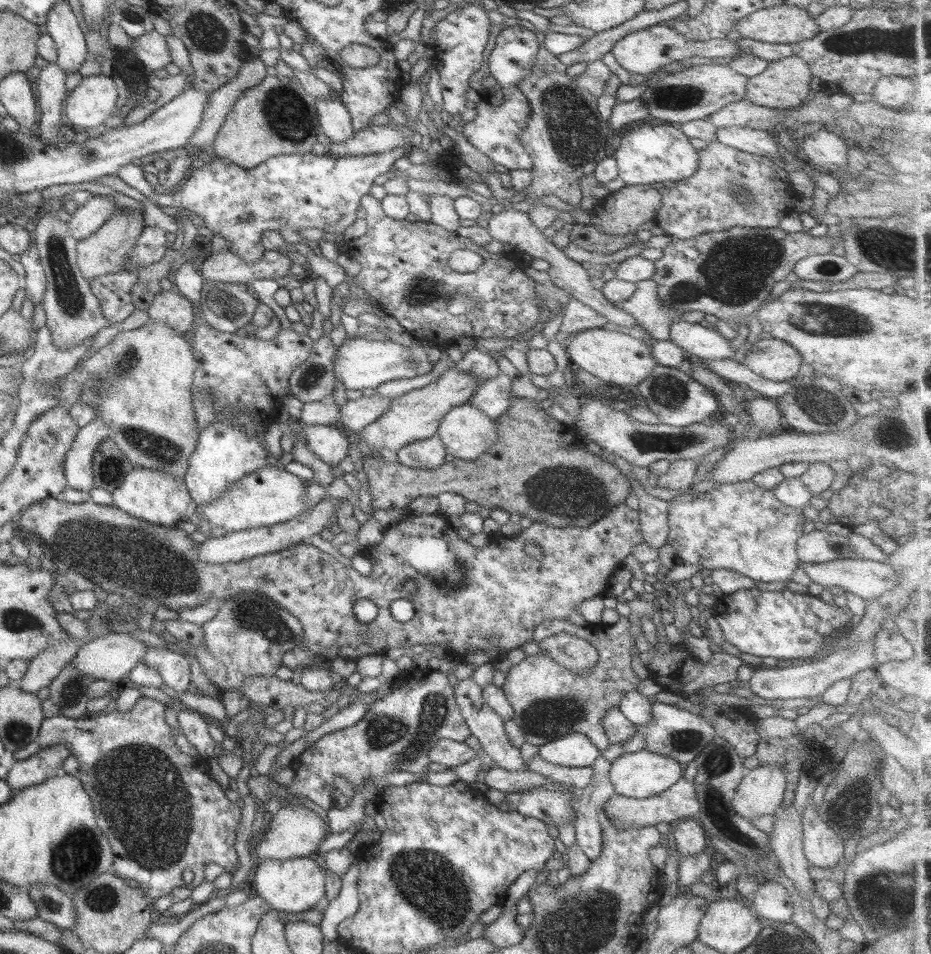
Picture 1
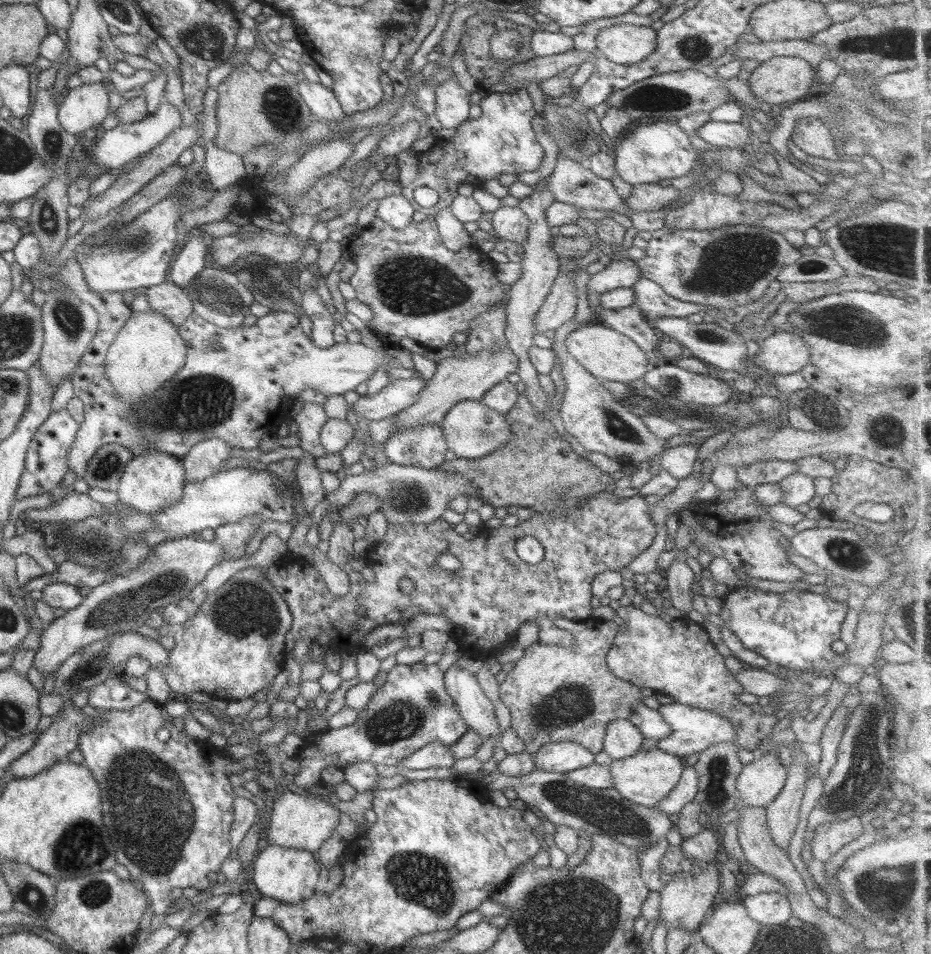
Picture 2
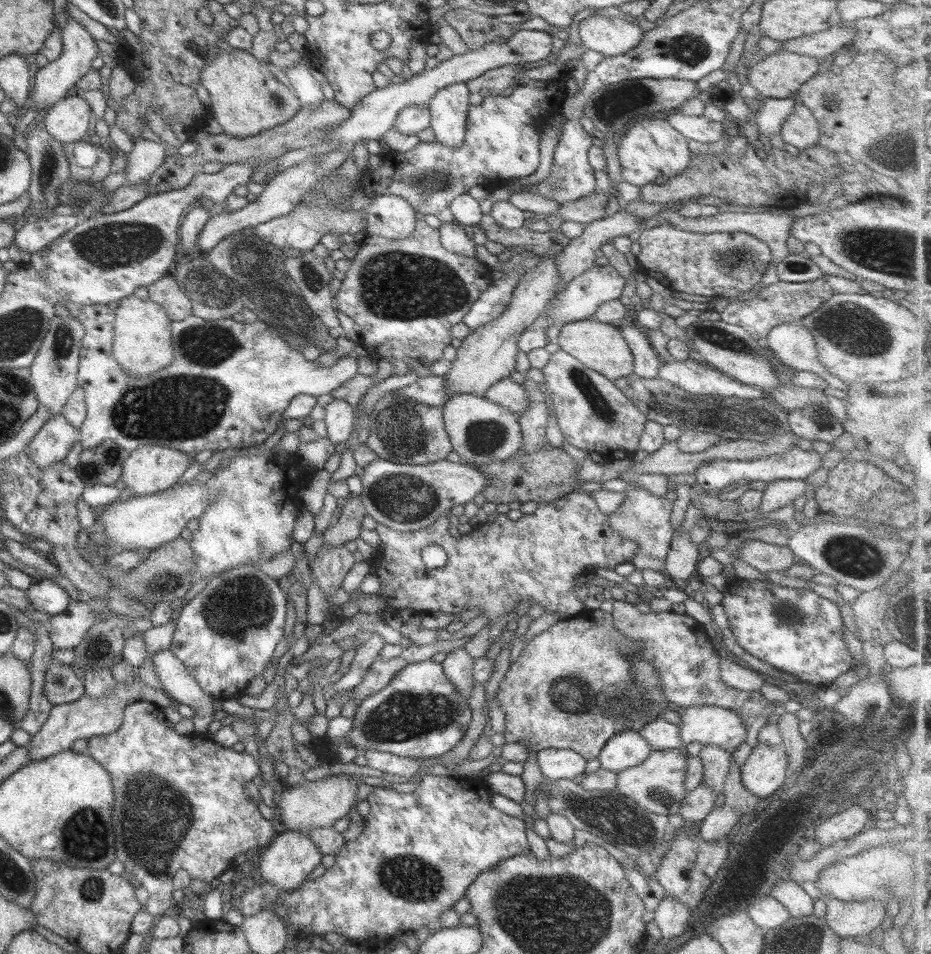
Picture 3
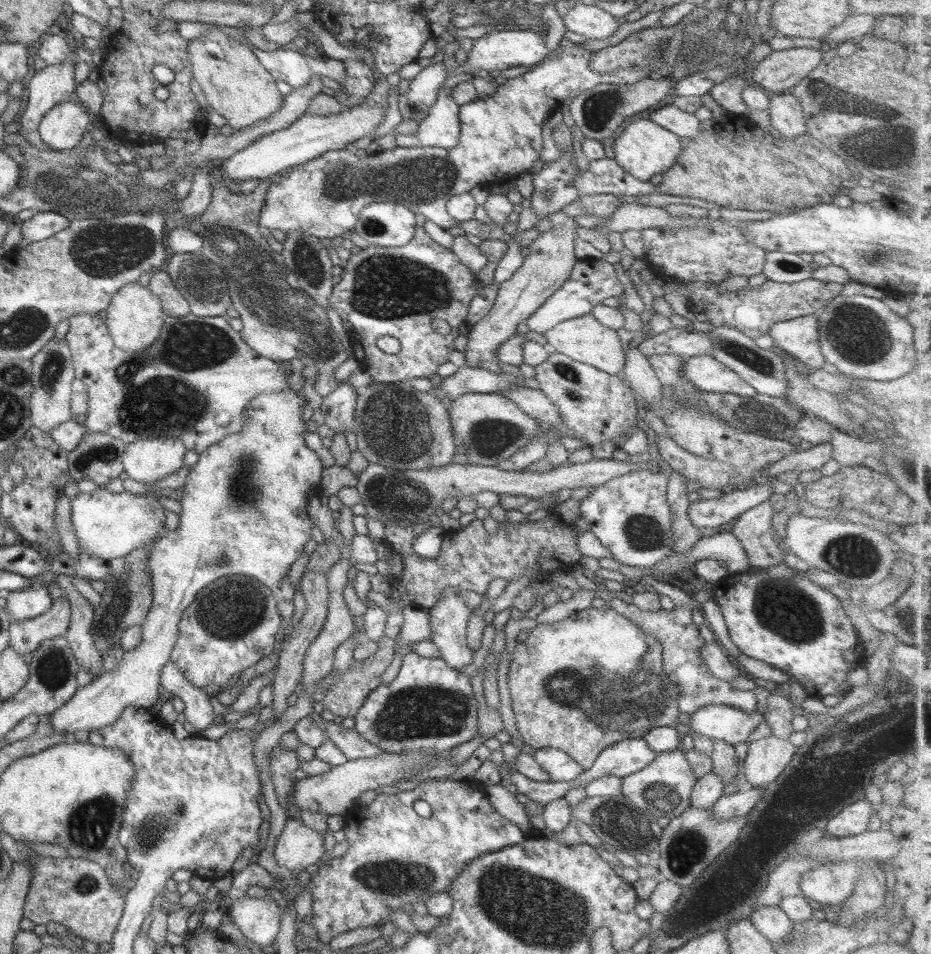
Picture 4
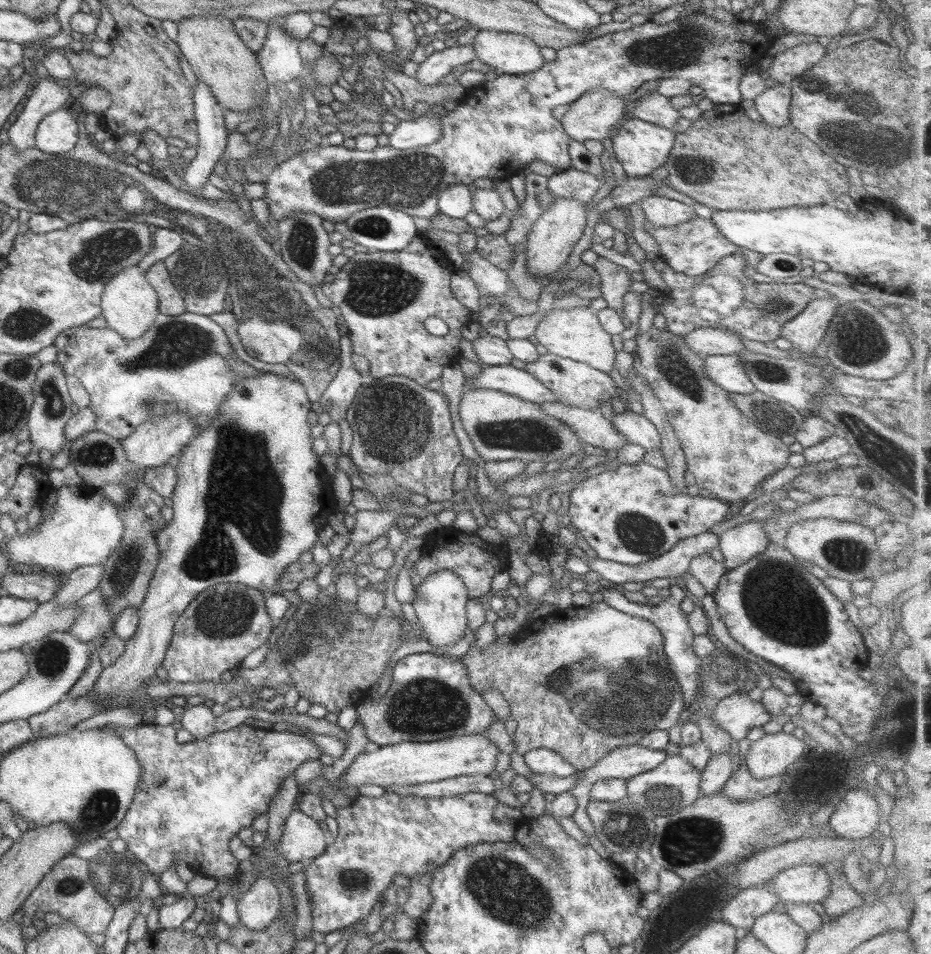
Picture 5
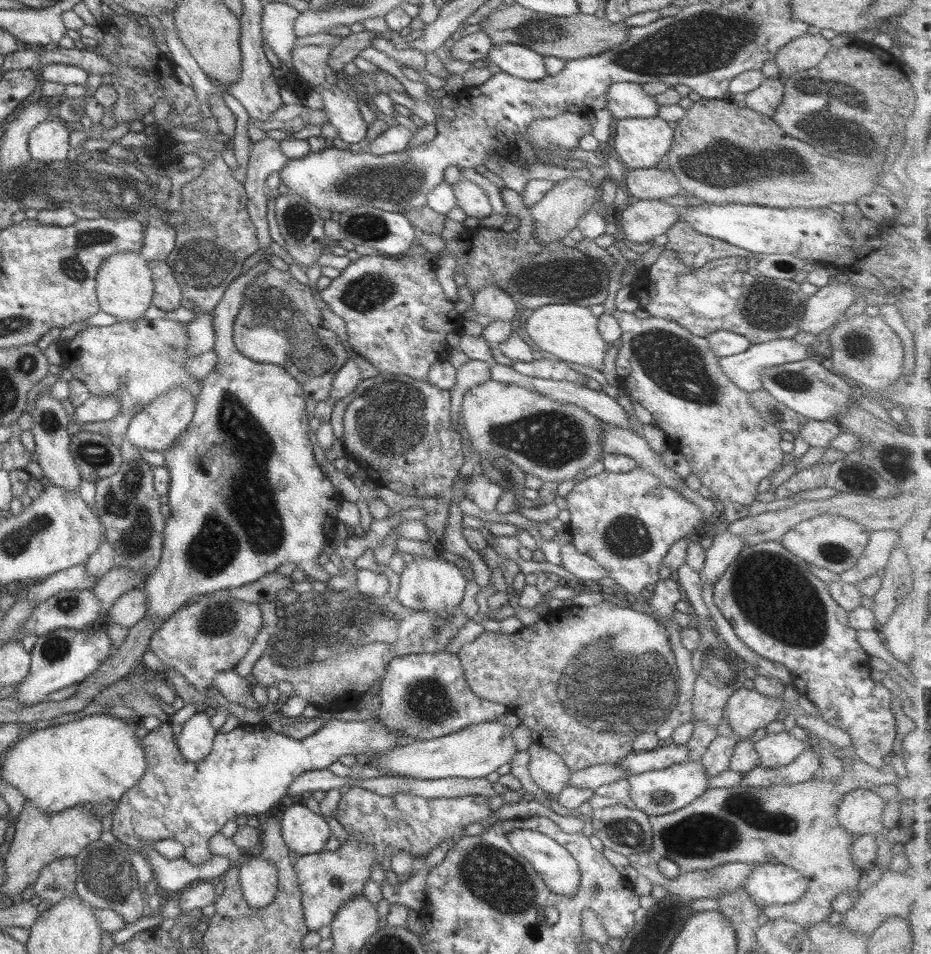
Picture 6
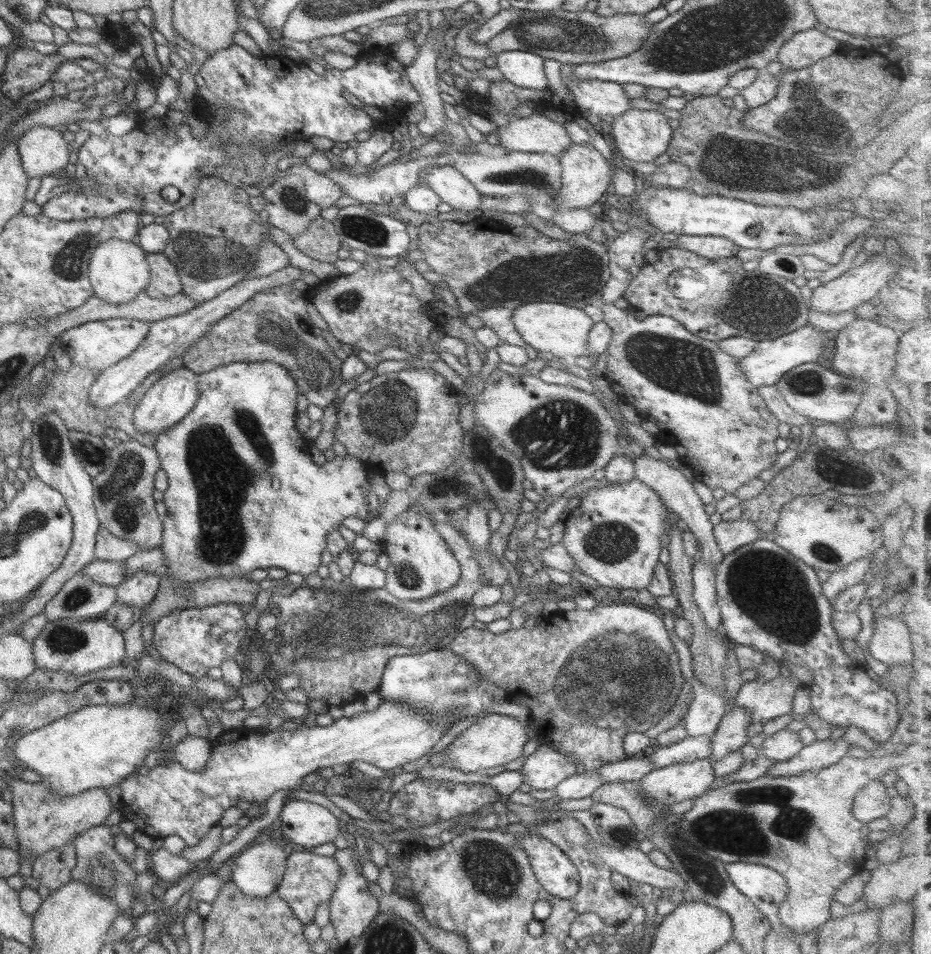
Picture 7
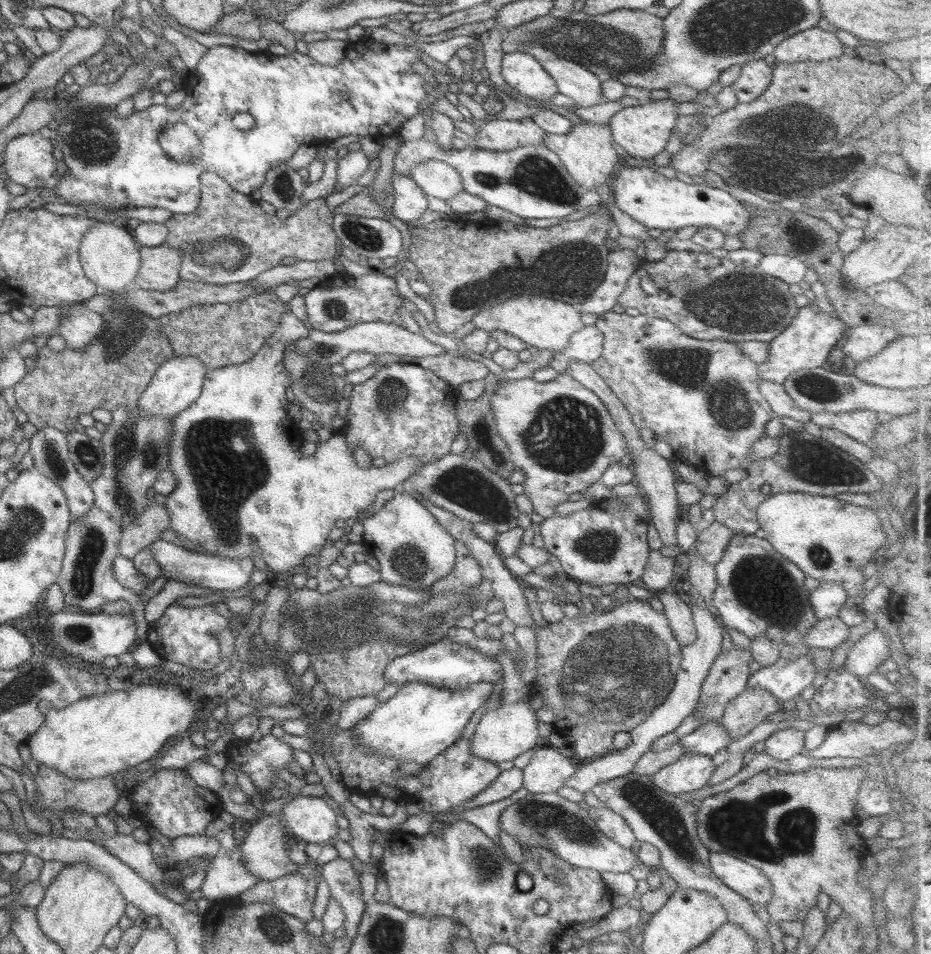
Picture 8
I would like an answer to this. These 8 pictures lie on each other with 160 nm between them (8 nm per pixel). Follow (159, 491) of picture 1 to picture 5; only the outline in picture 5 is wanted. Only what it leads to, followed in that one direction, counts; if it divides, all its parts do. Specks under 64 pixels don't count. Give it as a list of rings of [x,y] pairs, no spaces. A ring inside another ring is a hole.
[[[180,412],[164,414],[159,420],[142,422],[125,439],[120,441],[126,459],[133,465],[136,472],[143,473],[145,469],[167,464],[171,456],[176,456],[194,436],[196,429],[190,418]]]

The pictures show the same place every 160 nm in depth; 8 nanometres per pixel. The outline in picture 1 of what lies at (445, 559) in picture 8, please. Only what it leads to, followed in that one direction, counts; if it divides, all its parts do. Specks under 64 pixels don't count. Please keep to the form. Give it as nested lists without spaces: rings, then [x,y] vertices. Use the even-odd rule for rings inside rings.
[[[463,678],[453,687],[453,692],[455,704],[457,704],[457,710],[461,714],[462,721],[465,722],[470,736],[479,741],[479,746],[481,747],[479,752],[485,759],[489,763],[495,762],[498,768],[507,770],[508,772],[527,770],[526,764],[521,760],[519,750],[513,748],[507,741],[501,718],[484,704],[482,688],[477,686],[470,678]]]

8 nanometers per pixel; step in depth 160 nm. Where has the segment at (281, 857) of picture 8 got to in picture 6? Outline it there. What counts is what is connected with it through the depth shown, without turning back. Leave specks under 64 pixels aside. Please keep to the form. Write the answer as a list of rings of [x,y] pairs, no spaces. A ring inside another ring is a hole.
[[[255,856],[241,860],[234,868],[246,905],[251,910],[265,908],[277,890],[276,870],[272,863]]]

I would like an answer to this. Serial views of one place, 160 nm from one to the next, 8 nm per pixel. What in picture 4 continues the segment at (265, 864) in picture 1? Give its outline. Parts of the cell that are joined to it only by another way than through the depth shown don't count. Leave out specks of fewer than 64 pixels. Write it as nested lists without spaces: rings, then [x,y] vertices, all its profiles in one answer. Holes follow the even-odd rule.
[[[289,815],[273,848],[275,865],[287,871],[303,871],[323,859],[324,838]]]

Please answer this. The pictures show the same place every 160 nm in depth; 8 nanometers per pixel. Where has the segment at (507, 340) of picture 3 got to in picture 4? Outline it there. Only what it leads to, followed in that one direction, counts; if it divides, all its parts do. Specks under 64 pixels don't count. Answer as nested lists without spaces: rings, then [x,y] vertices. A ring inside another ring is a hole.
[[[560,210],[546,214],[545,219],[551,223],[551,229],[546,232],[540,231],[537,238],[527,246],[529,254],[523,258],[519,269],[505,283],[497,286],[497,295],[489,313],[477,323],[473,323],[467,331],[466,345],[462,352],[467,367],[476,368],[481,360],[495,362],[498,346],[516,334],[515,328],[565,283],[576,264],[573,241],[577,225],[574,220]]]

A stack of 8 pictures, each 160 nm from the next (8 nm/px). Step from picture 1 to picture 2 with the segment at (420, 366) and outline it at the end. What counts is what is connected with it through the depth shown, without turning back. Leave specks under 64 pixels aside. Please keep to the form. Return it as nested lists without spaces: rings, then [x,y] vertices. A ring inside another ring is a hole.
[[[73,257],[66,260],[54,278],[45,278],[40,270],[32,272],[29,269],[22,269],[22,275],[23,281],[28,280],[33,289],[43,293],[51,292],[57,284],[65,285],[67,290],[71,290],[75,294],[75,298],[79,302],[91,306],[93,312],[97,314],[98,325],[95,334],[80,356],[78,366],[70,376],[74,397],[82,402],[84,412],[83,420],[81,424],[78,424],[75,438],[69,447],[66,458],[69,472],[73,472],[73,476],[76,476],[77,479],[84,476],[87,461],[93,456],[93,453],[100,446],[108,444],[120,444],[129,452],[137,445],[143,445],[145,450],[147,447],[155,447],[159,452],[179,458],[191,446],[209,437],[218,438],[231,448],[242,448],[243,450],[257,448],[263,436],[269,436],[269,434],[275,432],[275,430],[267,430],[262,427],[266,421],[269,424],[269,420],[273,416],[273,410],[277,410],[277,406],[287,404],[289,400],[296,398],[297,393],[303,390],[317,390],[318,393],[323,393],[325,396],[343,394],[354,390],[358,384],[368,380],[377,369],[385,369],[386,372],[389,369],[400,367],[397,359],[383,354],[379,346],[367,347],[367,343],[364,341],[357,343],[348,343],[346,341],[333,343],[325,349],[317,348],[311,342],[311,339],[301,331],[293,314],[285,312],[267,313],[262,318],[257,318],[257,322],[252,326],[242,327],[240,325],[229,329],[219,328],[214,324],[205,322],[205,320],[192,313],[181,323],[181,326],[176,327],[177,334],[186,346],[183,367],[173,375],[174,378],[169,379],[163,385],[162,389],[145,398],[144,403],[142,400],[142,402],[129,402],[129,405],[127,405],[118,398],[116,391],[113,391],[111,384],[103,375],[103,372],[105,372],[104,356],[107,347],[131,315],[127,304],[123,302],[122,294],[117,294],[117,292],[109,294],[91,292],[82,280],[81,270],[79,270],[79,266],[77,266],[77,262]]]

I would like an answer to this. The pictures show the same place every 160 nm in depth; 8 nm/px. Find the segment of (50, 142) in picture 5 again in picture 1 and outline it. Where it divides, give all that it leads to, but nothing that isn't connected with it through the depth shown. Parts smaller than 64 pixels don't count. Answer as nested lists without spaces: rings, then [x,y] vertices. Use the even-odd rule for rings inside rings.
[[[111,76],[82,77],[62,104],[66,129],[82,131],[104,124],[105,119],[116,111],[116,98],[117,90]]]

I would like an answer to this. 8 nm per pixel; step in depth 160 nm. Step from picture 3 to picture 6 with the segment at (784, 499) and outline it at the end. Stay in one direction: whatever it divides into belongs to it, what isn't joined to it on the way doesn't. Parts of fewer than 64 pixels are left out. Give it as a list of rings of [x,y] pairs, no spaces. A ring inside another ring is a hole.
[[[719,529],[712,536],[711,546],[704,550],[703,566],[697,572],[701,584],[709,583],[712,586],[743,550],[744,545],[741,539]]]

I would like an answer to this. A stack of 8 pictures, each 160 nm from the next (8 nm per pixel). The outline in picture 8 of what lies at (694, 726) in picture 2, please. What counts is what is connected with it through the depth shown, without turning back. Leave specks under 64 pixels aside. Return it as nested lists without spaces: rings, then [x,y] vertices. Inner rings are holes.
[[[800,650],[800,655],[797,659],[778,659],[771,666],[764,666],[754,673],[749,675],[746,688],[761,688],[769,691],[772,697],[780,706],[783,702],[794,701],[796,696],[799,696],[807,686],[811,685],[811,680],[816,676],[815,667],[811,663],[811,656],[807,655],[804,650]]]

